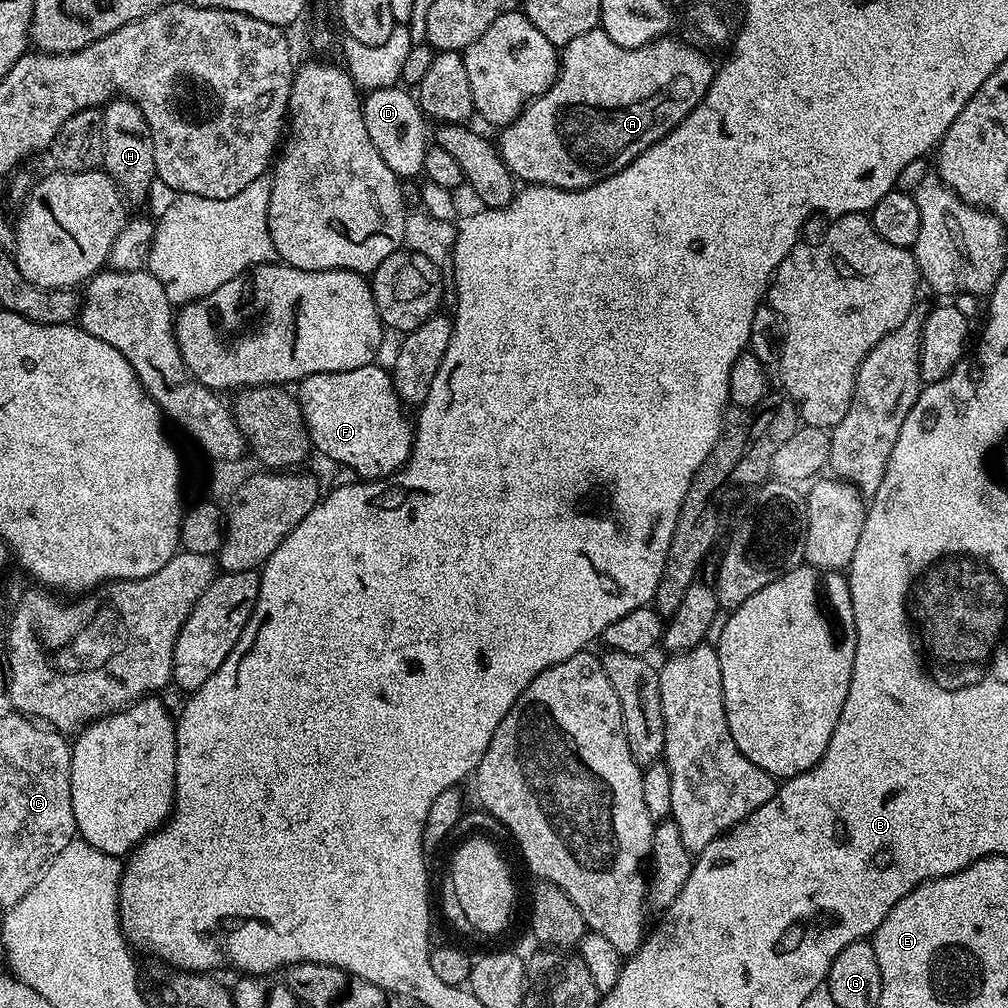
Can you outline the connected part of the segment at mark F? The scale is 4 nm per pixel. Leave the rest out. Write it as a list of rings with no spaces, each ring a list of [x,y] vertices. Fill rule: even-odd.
[[[373,362],[358,370],[345,372],[323,372],[310,374],[305,380],[299,381],[298,399],[304,425],[308,428],[308,439],[311,447],[316,448],[328,460],[336,464],[345,464],[357,472],[361,481],[385,480],[400,471],[407,464],[412,453],[414,424],[404,417],[405,405],[401,404],[398,394],[392,385],[392,374],[387,367],[379,368]]]

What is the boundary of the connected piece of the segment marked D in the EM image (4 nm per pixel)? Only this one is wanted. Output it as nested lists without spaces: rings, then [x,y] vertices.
[[[400,86],[369,91],[361,108],[363,121],[374,148],[381,155],[392,173],[399,179],[417,179],[424,169],[425,154],[428,149],[426,142],[426,118],[420,109],[417,99],[412,97]]]

